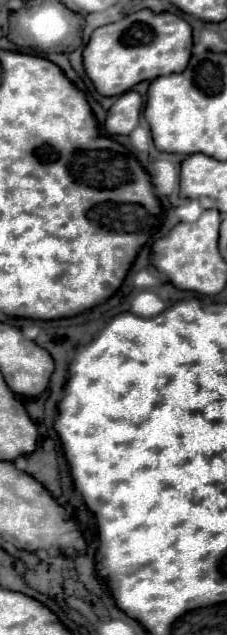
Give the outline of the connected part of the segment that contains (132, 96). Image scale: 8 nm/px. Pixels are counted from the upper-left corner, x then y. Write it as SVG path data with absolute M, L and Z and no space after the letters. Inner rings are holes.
M134 90L124 92L108 110L104 128L108 134L130 134L138 126L138 118L142 112L142 96Z

